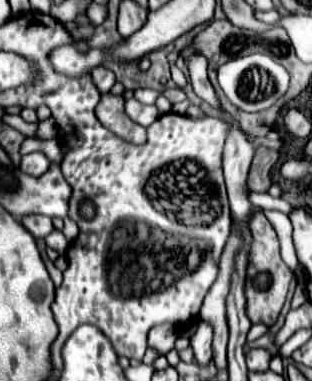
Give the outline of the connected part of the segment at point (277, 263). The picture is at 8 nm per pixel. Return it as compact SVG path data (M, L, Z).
M256 212L250 220L250 228L252 228L252 236L254 236L254 244L250 250L250 264L248 264L248 274L246 274L246 312L248 318L256 324L260 320L272 320L272 314L278 316L286 296L288 296L288 288L292 282L292 272L290 268L282 262L280 258L280 242L278 236L272 228L272 224L268 222L268 218L262 212Z

